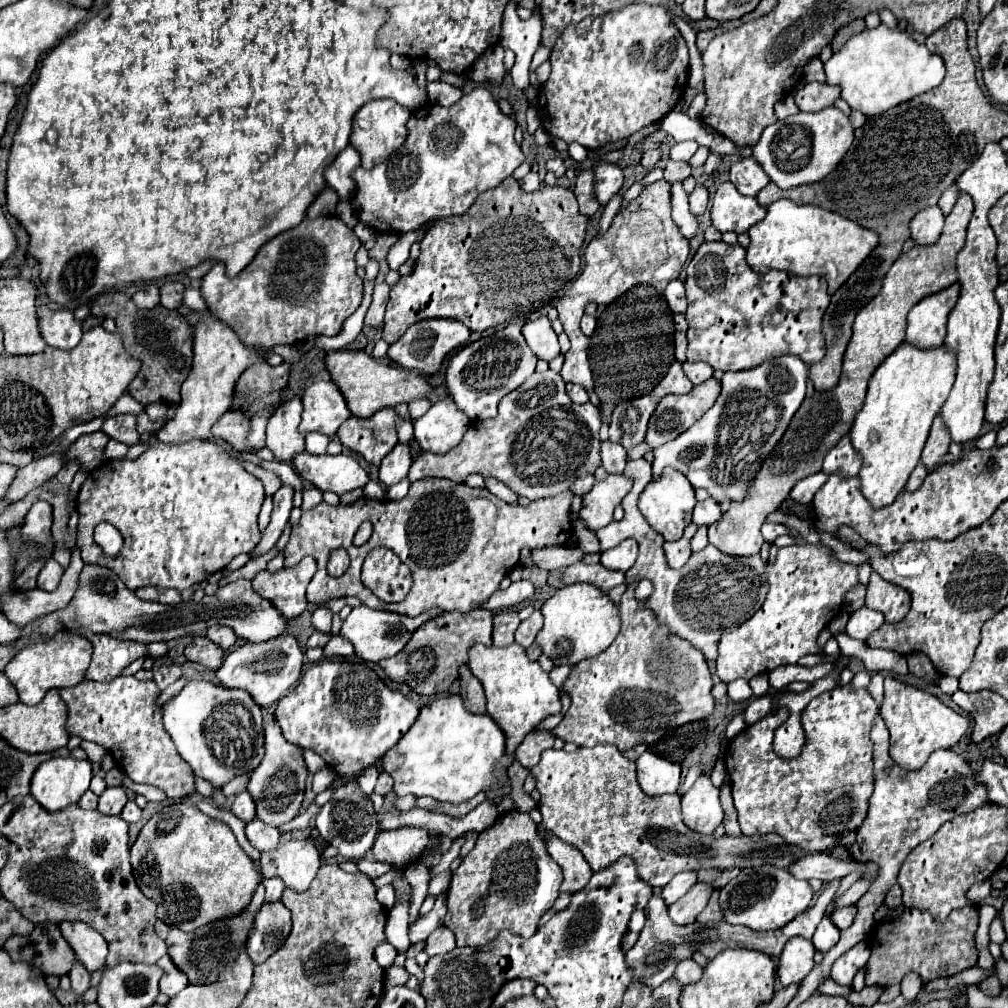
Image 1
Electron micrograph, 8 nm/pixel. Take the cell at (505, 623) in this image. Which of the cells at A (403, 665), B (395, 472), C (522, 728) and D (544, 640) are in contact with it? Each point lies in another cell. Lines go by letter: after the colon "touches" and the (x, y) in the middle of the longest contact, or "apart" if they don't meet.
A: touches (492, 629)
B: apart
C: touches (503, 647)
D: apart

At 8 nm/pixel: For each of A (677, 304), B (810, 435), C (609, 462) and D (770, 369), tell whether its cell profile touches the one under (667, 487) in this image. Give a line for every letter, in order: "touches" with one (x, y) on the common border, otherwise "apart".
A: apart
B: apart
C: apart
D: touches (677, 471)

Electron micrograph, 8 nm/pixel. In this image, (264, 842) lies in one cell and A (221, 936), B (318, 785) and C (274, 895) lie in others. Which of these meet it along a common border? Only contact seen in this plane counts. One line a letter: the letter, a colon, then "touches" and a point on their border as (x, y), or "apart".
A: apart
B: apart
C: apart

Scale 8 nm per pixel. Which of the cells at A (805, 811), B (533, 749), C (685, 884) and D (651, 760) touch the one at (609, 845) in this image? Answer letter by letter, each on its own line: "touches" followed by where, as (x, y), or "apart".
A: touches (768, 833)
B: touches (541, 756)
C: touches (676, 875)
D: touches (643, 790)

